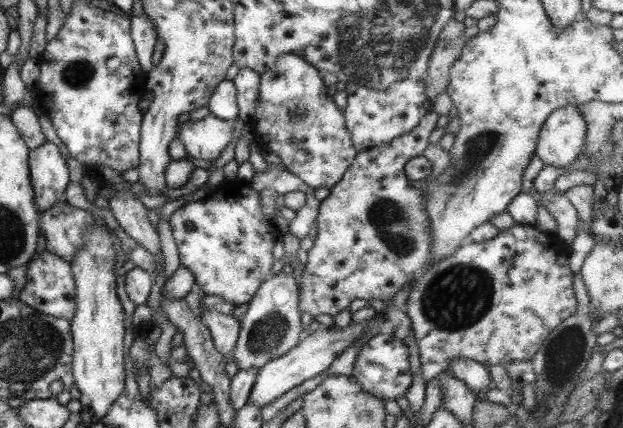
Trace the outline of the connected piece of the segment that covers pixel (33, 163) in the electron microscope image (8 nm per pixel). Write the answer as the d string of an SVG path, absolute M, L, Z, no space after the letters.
M45 143L28 153L29 178L36 210L41 213L57 200L64 199L70 182L66 162L53 143Z

